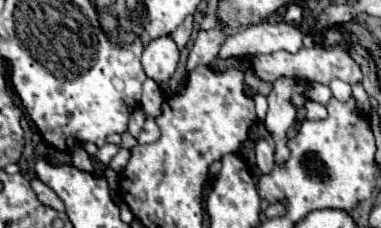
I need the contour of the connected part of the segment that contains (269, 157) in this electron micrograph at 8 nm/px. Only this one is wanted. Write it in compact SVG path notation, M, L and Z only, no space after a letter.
M259 140L255 152L257 152L257 166L259 166L259 170L265 172L265 174L271 172L271 168L273 168L273 150L271 150L271 144L267 140Z

